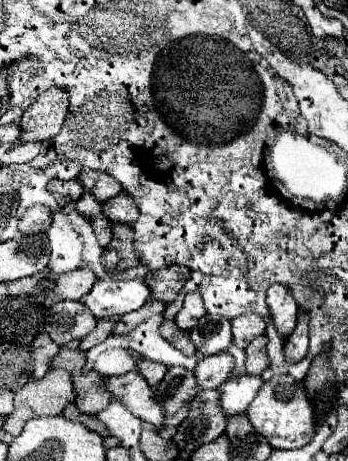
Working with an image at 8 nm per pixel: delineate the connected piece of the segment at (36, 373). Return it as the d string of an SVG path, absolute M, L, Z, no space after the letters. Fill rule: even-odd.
M41 333L33 339L33 379L41 379L51 369L49 363L57 353L59 345L55 345L47 333Z

